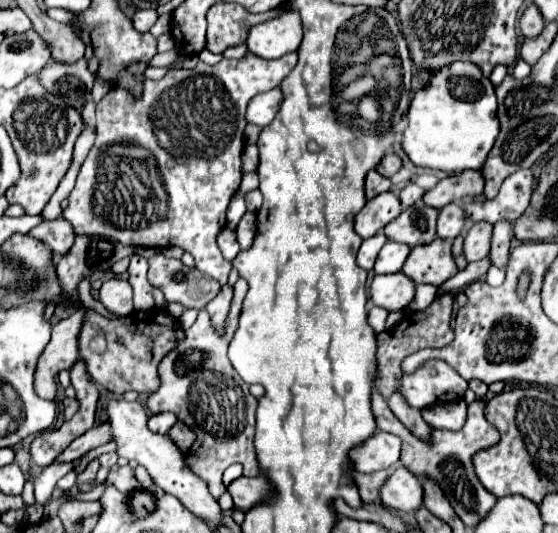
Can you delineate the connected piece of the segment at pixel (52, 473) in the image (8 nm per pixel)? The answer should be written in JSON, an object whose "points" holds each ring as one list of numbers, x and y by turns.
{"points":[[56,462,56,464,50,464,48,468,44,468,34,484,36,504,46,504,50,500,52,490,56,488,56,482,62,476,66,476,68,472,72,472,72,468,74,468,74,462]]}

